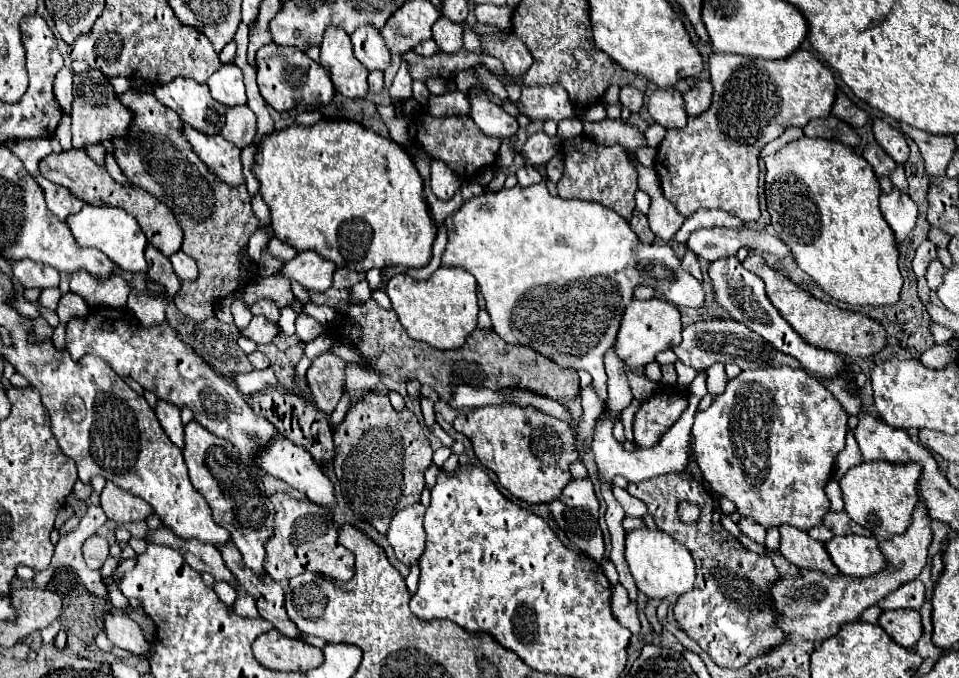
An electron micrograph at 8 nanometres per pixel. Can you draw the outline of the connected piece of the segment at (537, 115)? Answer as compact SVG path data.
M558 84L546 86L522 86L520 102L524 104L526 116L530 120L566 120L574 116L574 106L568 98L568 92Z

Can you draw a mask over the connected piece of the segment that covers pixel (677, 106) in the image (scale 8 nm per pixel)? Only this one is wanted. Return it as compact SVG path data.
M656 90L648 102L650 116L664 128L684 128L686 110L682 94L674 90Z

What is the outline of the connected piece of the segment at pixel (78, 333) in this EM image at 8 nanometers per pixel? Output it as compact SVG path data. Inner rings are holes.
M96 306L90 308L86 320L70 320L66 324L66 348L74 360L80 360L86 354L100 356L104 362L112 364L112 370L118 376L134 378L144 390L154 392L174 406L188 406L208 432L226 438L236 446L242 462L252 472L262 472L252 466L252 450L256 450L256 446L266 446L268 440L278 436L278 430L264 416L256 414L248 406L246 396L234 390L232 384L216 378L214 370L194 352L194 348L182 342L168 322L144 328L132 314L128 314L128 308Z

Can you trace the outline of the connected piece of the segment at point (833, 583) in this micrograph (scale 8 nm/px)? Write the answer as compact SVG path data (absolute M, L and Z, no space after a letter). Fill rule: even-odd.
M922 504L912 514L912 524L906 534L894 536L892 540L880 542L880 552L884 554L888 566L880 574L868 578L848 578L846 574L828 576L820 570L800 570L794 576L778 578L772 582L772 598L774 598L774 612L776 612L776 626L784 632L784 642L790 642L792 636L800 636L814 644L834 636L842 624L854 622L860 614L874 606L880 598L888 596L898 586L918 578L926 564L928 544L932 540L932 530L928 522L926 506Z

